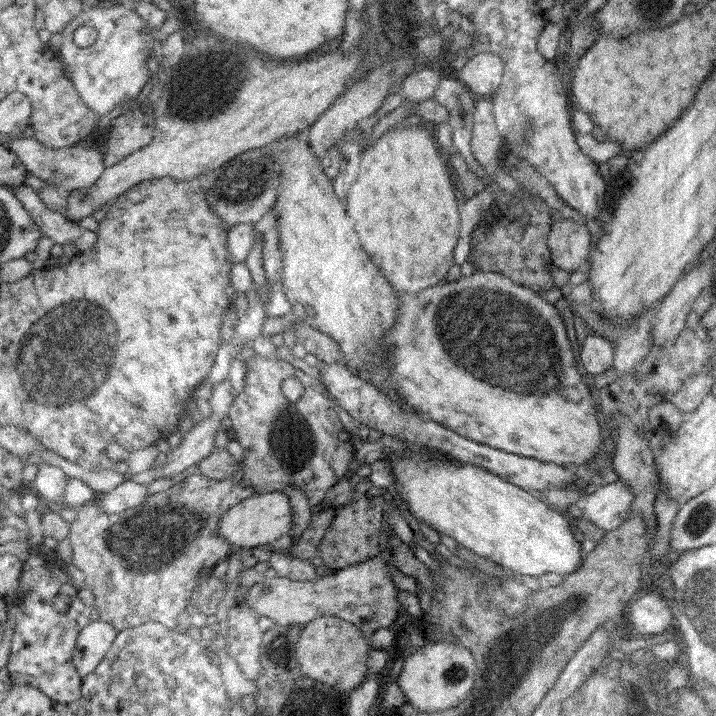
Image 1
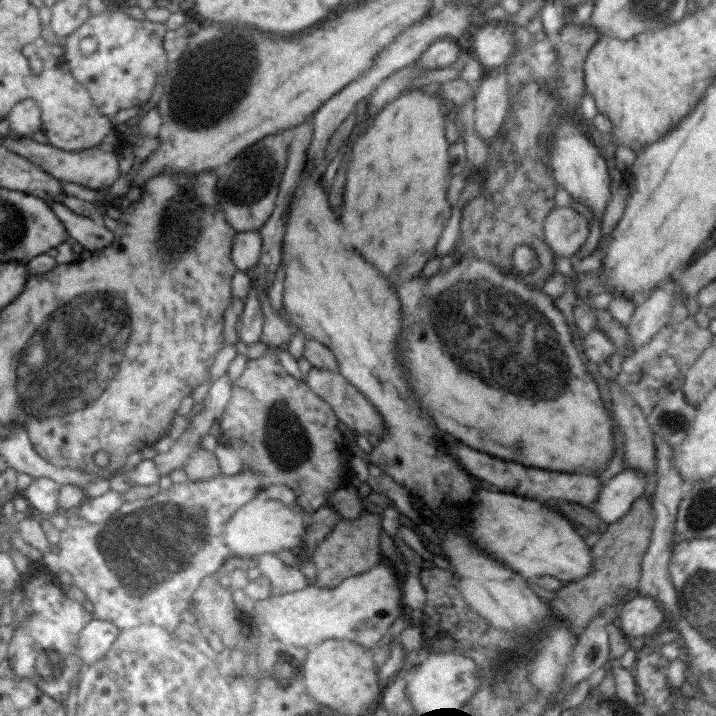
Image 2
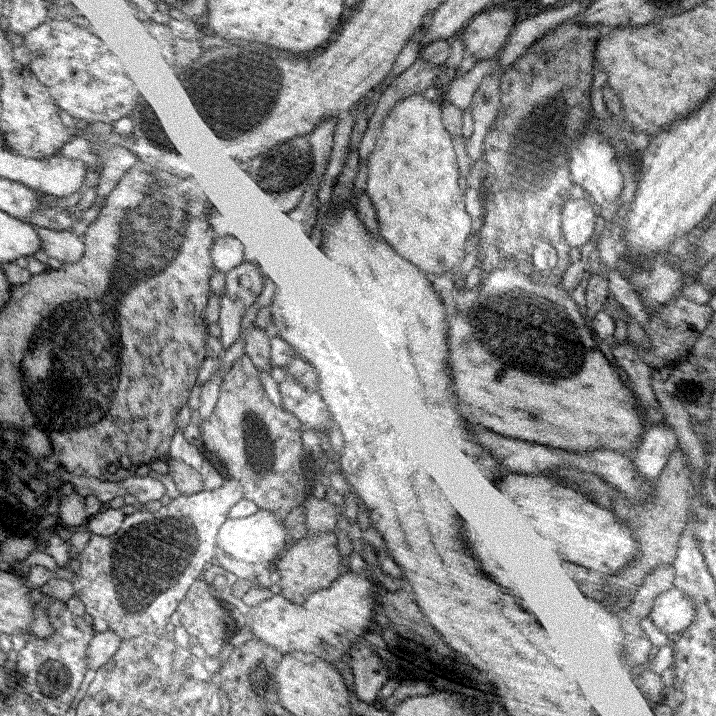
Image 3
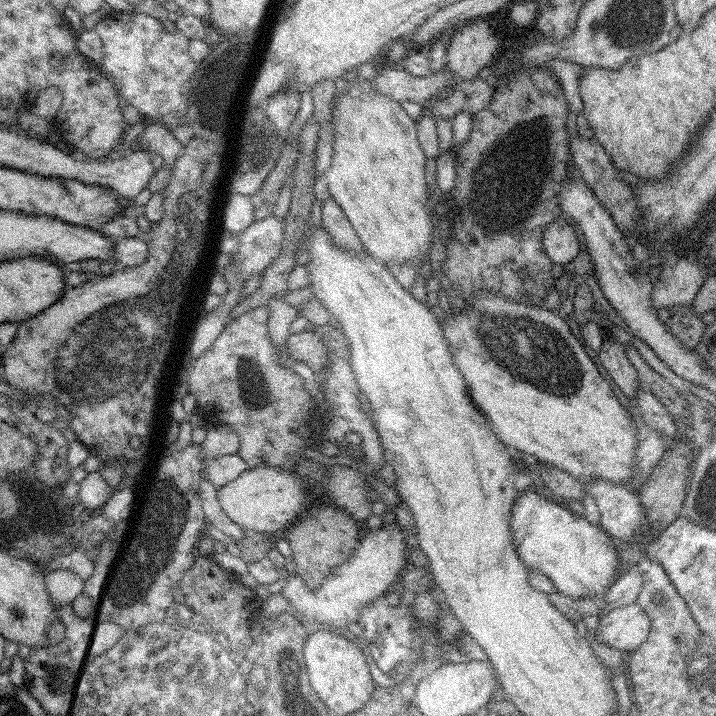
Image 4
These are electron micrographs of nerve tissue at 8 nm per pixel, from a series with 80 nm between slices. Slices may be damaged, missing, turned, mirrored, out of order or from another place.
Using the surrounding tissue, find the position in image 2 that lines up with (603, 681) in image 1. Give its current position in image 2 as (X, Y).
(597, 684)

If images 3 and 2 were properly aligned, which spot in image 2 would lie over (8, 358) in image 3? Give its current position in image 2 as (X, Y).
(13, 344)

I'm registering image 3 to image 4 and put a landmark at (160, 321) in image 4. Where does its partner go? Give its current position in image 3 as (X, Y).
(114, 333)

